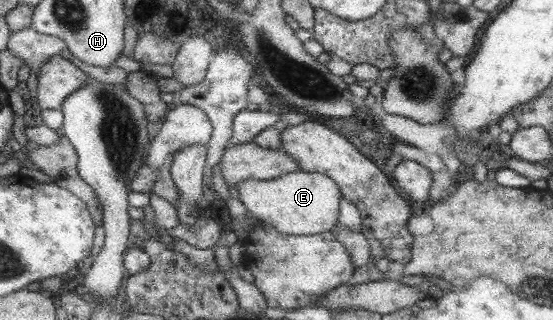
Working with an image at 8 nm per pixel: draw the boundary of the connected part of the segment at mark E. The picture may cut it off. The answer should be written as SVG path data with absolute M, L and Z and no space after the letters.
M299 171L272 180L248 179L237 190L241 203L250 213L289 235L320 234L331 231L339 222L343 193L332 177Z

